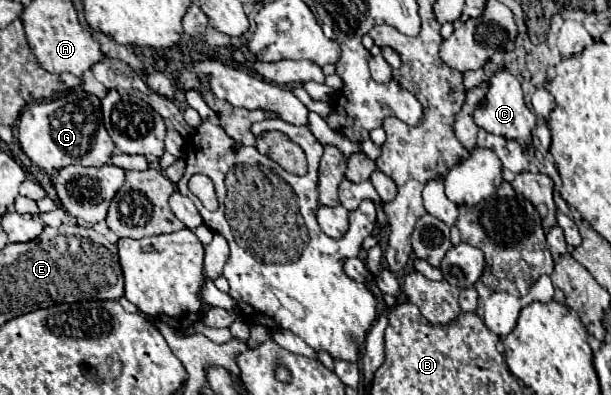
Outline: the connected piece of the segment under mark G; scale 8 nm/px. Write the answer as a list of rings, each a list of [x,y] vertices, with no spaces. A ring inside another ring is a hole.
[[[69,93],[67,97],[35,103],[25,109],[19,117],[19,143],[27,157],[47,173],[73,163],[83,167],[109,165],[115,149],[115,143],[103,125],[101,101],[89,93]]]

